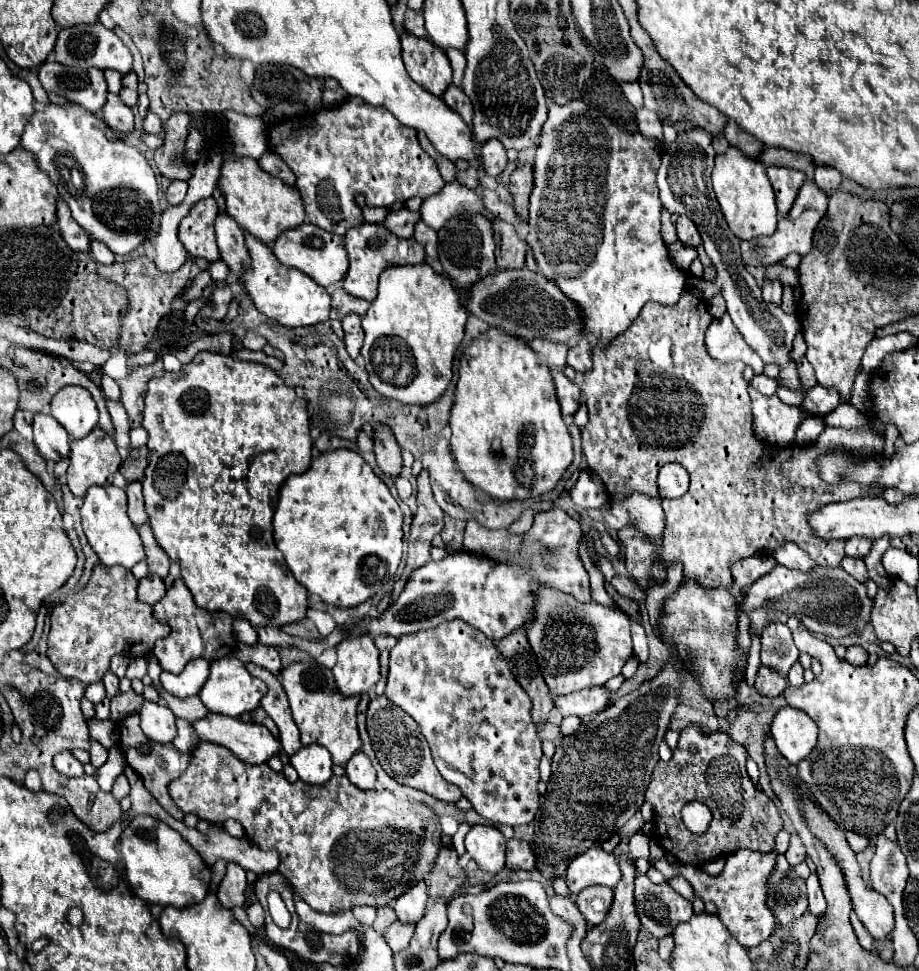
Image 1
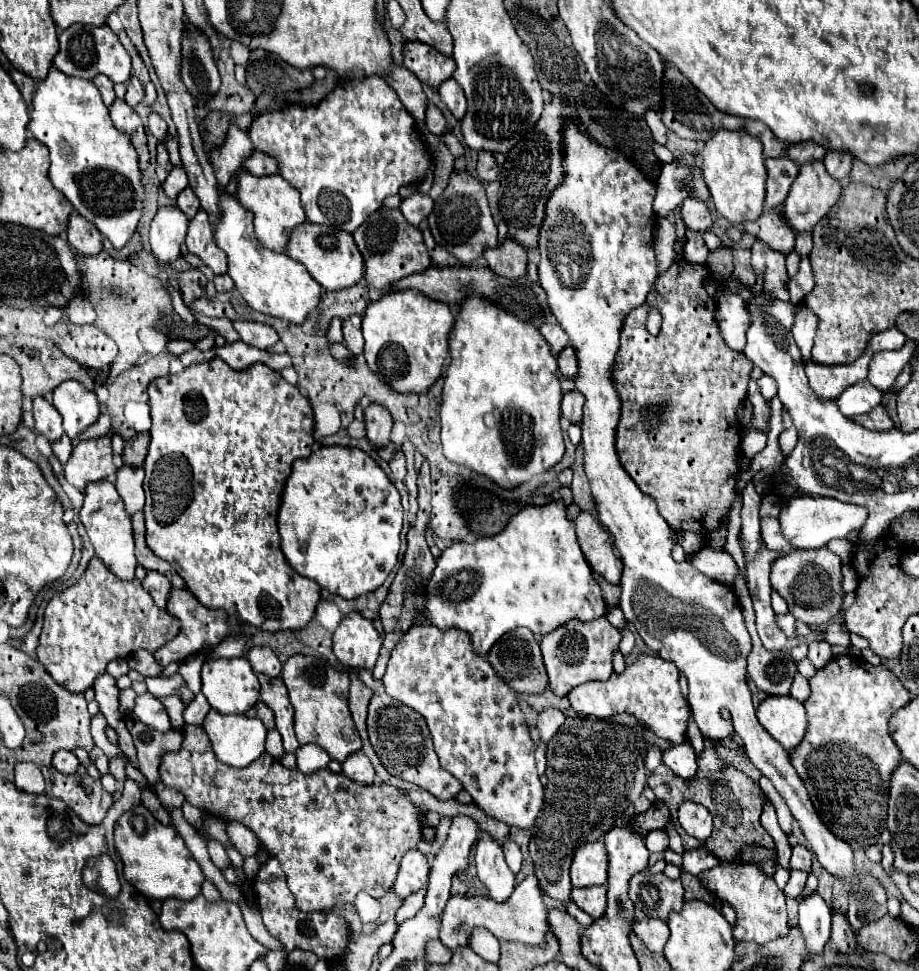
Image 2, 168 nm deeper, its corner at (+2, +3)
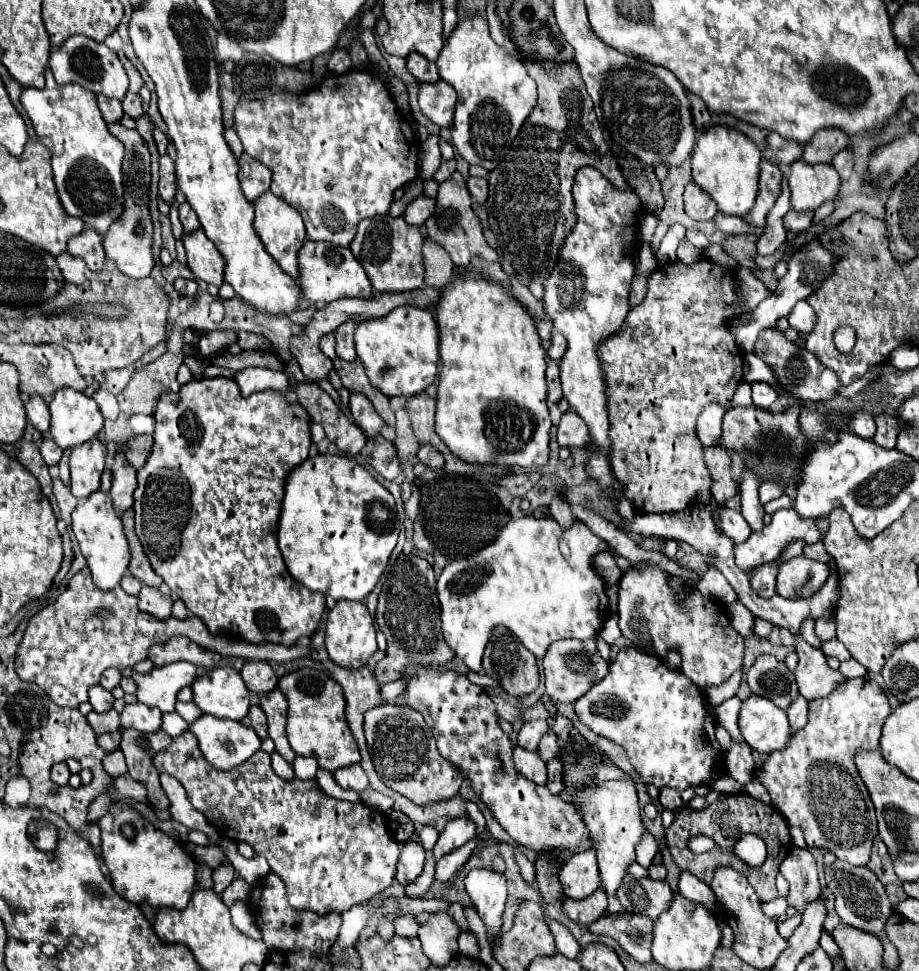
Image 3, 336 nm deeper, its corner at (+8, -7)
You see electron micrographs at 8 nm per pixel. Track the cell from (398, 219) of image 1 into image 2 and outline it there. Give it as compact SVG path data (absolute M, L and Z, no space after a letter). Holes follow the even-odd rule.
M420 192L408 196L400 204L400 210L406 216L406 220L410 224L416 224L416 226L420 226L420 222L428 218L428 214L432 212L432 208L434 208L434 200L428 194L420 194Z

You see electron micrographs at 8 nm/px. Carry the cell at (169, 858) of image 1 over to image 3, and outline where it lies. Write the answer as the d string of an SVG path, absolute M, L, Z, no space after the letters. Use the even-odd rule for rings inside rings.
M114 802L100 818L102 858L110 870L114 890L132 904L150 904L152 908L170 906L184 910L196 890L196 862L184 852L182 844L156 830L132 806Z

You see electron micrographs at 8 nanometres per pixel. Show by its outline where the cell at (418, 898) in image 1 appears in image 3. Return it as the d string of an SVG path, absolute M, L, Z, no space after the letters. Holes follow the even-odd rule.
M410 840L402 846L402 854L396 868L396 882L402 886L408 886L408 882L414 882L424 866L424 848L418 840Z

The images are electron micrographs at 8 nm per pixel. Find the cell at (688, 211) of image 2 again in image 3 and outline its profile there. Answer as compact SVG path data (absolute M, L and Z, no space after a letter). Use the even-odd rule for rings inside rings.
M690 182L684 192L684 210L696 222L708 222L716 216L716 204L694 184Z

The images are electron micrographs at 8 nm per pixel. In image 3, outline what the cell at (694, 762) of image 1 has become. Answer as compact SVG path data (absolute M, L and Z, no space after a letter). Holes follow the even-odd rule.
M726 794L722 800L702 808L702 810L690 810L688 806L682 806L676 810L676 816L674 816L674 822L670 828L666 828L666 842L668 842L668 848L670 848L670 854L674 858L674 862L680 866L680 870L688 870L692 872L698 880L710 884L712 876L714 876L714 870L718 866L732 866L734 870L738 870L740 874L744 874L748 878L748 882L752 884L752 888L756 890L758 898L762 902L768 902L768 900L774 900L778 896L776 892L776 874L778 874L778 868L780 864L784 862L784 858L788 856L788 850L792 850L792 842L790 842L790 834L788 834L788 824L784 822L782 814L770 806L770 804L764 804L748 794ZM742 834L756 834L760 836L764 842L766 842L766 848L768 848L768 858L762 866L758 868L752 868L748 864L742 864L746 868L740 868L738 866L738 860L732 856L732 846L740 840ZM694 836L710 836L712 840L716 840L716 848L710 850L710 852L704 852L704 854L694 854L690 848L688 848L688 840L694 838Z

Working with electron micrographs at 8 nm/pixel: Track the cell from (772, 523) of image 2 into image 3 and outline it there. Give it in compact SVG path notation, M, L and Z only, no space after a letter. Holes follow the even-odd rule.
M744 464L744 472L740 478L740 504L742 504L740 512L754 532L764 528L764 506L758 498L758 486L760 482L756 474L748 464Z

